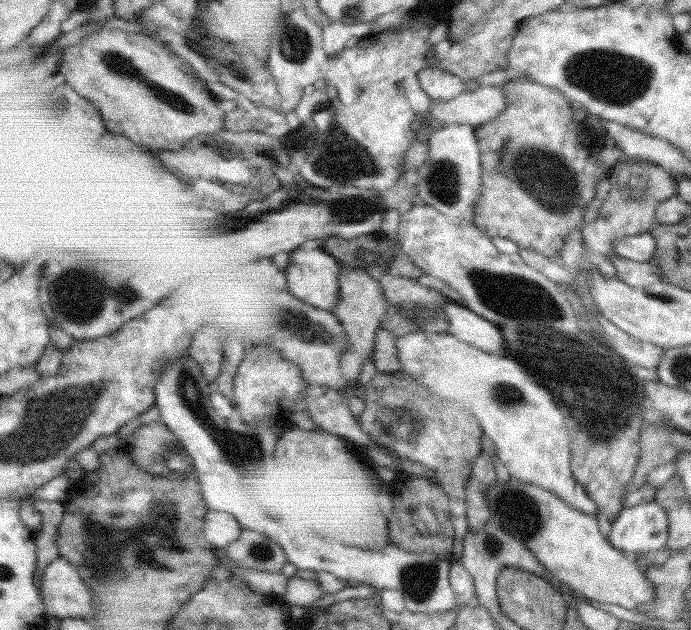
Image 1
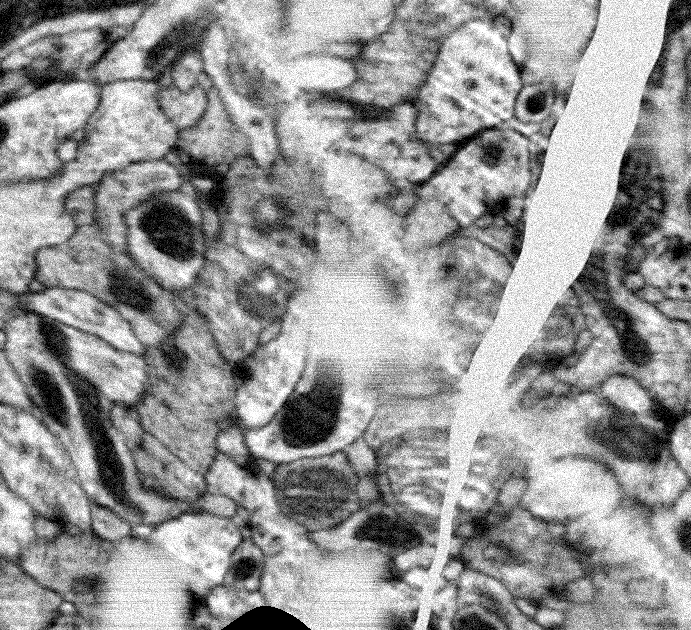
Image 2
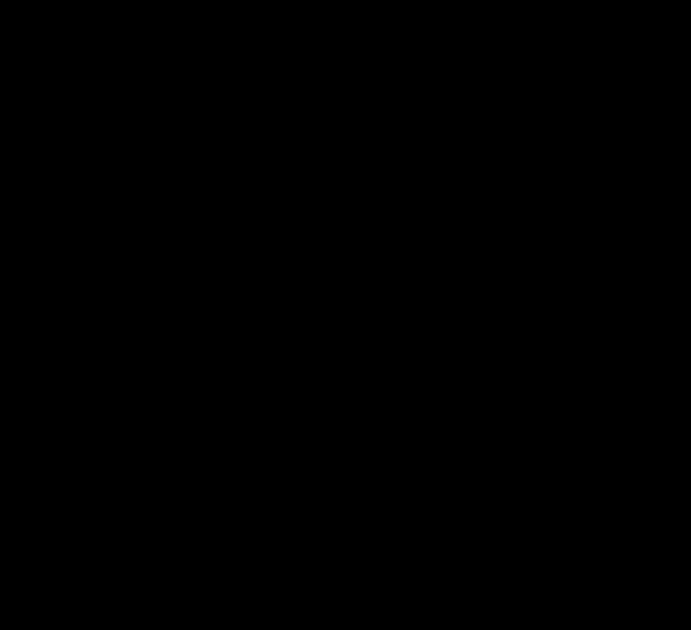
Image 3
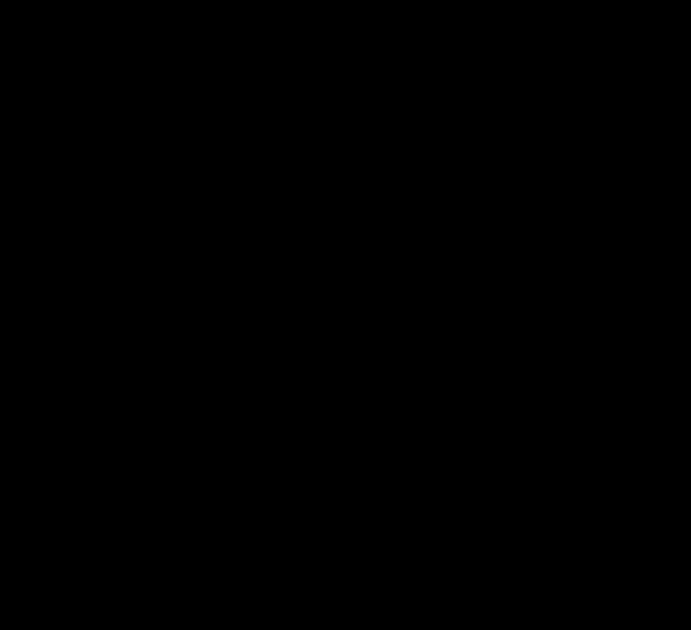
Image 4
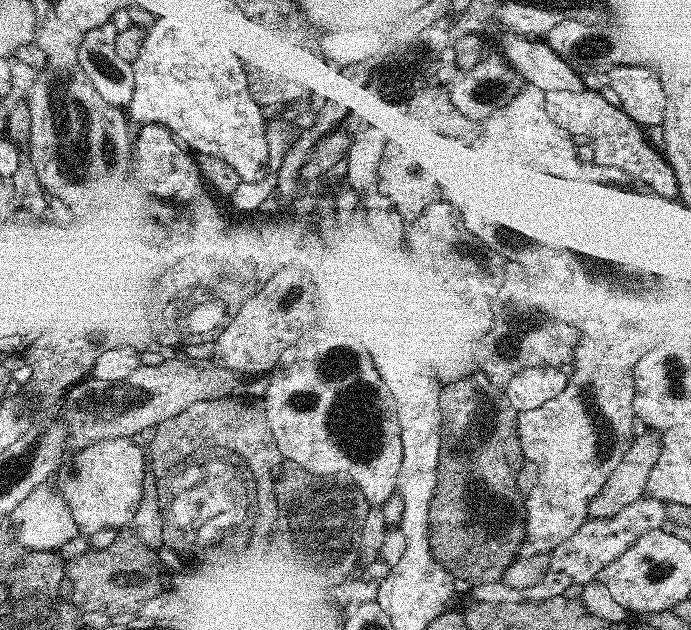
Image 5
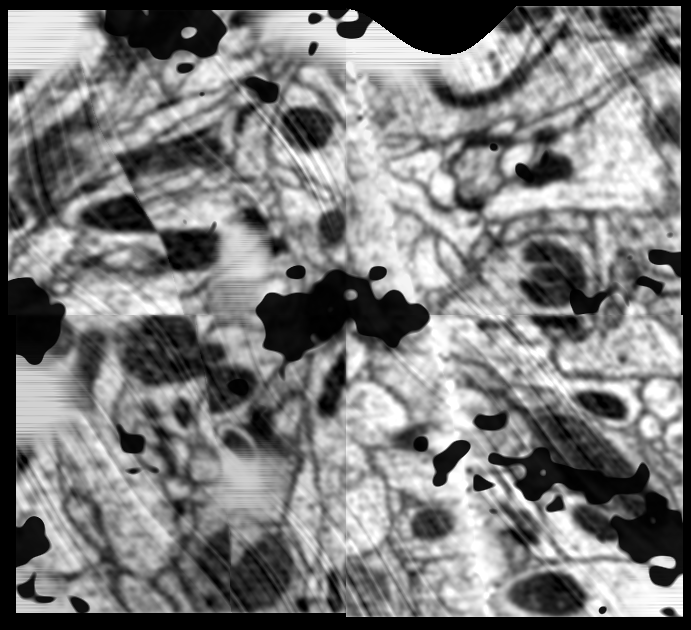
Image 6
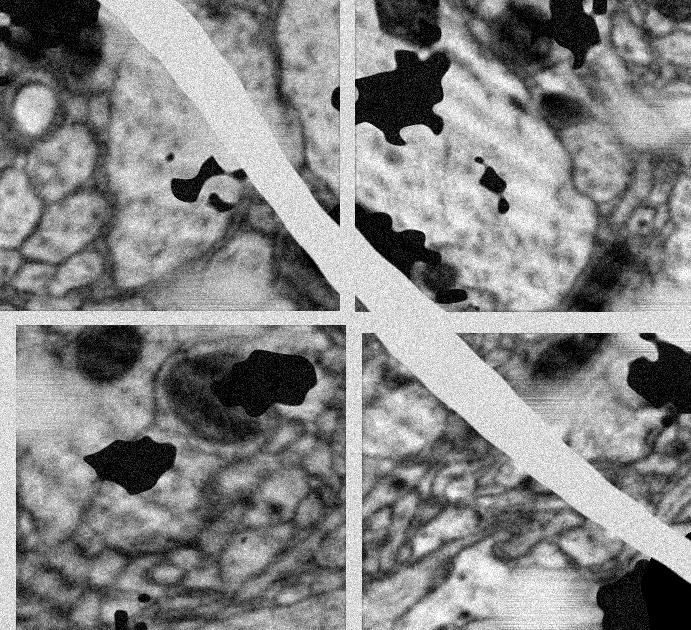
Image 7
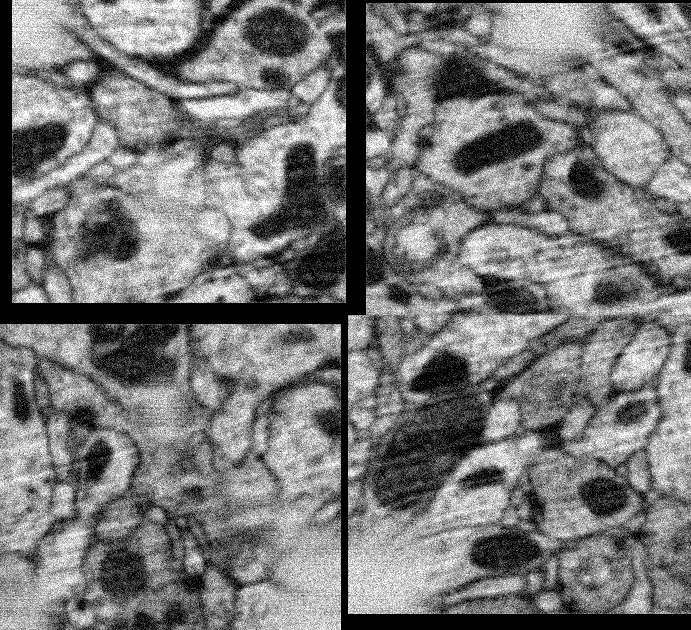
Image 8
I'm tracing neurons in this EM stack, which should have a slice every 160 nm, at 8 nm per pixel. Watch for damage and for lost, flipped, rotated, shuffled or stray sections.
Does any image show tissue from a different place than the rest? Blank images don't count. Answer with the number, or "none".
7

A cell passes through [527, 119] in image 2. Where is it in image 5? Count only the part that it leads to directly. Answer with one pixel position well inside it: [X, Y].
[114, 78]

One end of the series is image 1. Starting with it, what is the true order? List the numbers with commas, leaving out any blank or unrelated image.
1, 8, 6, 5, 2

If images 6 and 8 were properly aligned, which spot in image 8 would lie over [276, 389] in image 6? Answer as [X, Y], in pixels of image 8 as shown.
[63, 369]

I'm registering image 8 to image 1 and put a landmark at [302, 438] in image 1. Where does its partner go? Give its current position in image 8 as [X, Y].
[690, 497]

